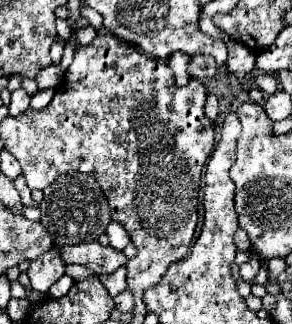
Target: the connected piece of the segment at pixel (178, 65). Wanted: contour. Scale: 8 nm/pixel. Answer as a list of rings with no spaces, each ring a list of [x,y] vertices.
[[[176,52],[170,56],[170,68],[174,70],[176,86],[186,86],[188,84],[188,72],[186,72],[186,54]]]

